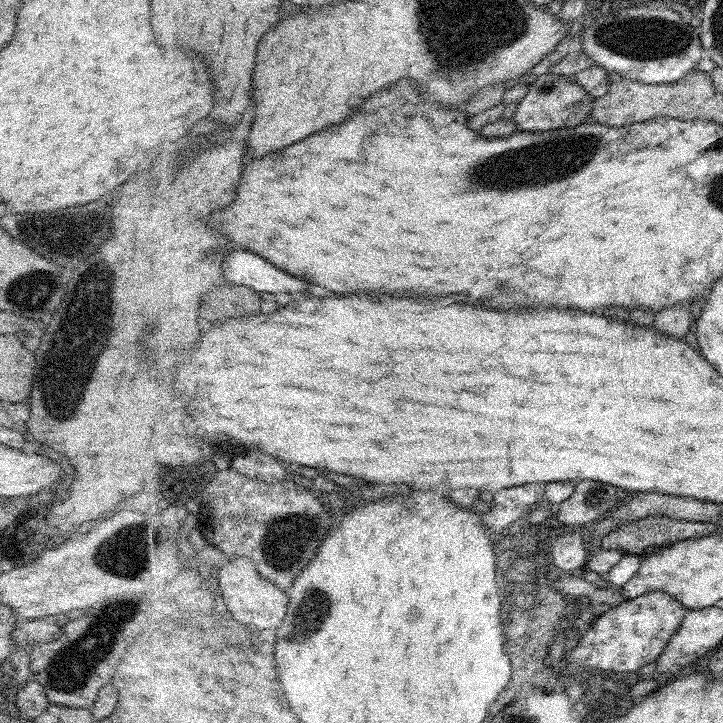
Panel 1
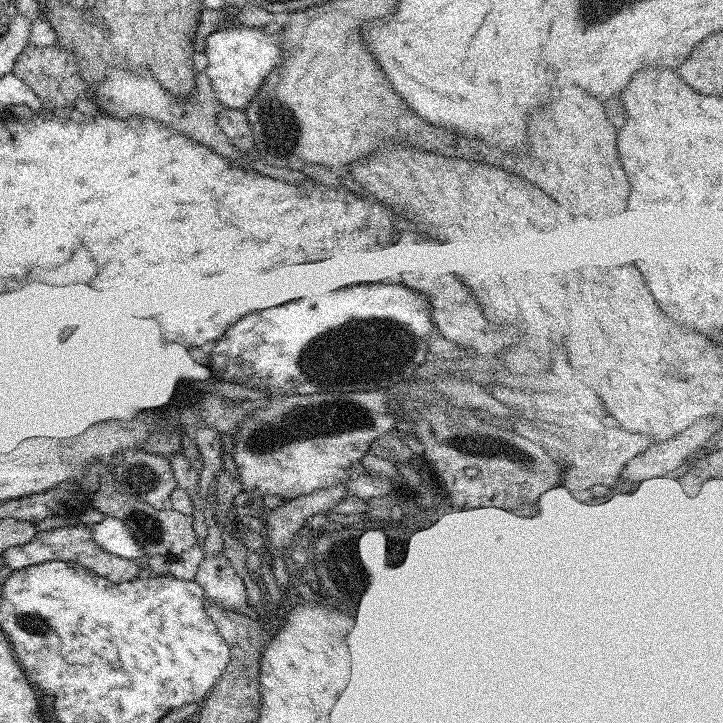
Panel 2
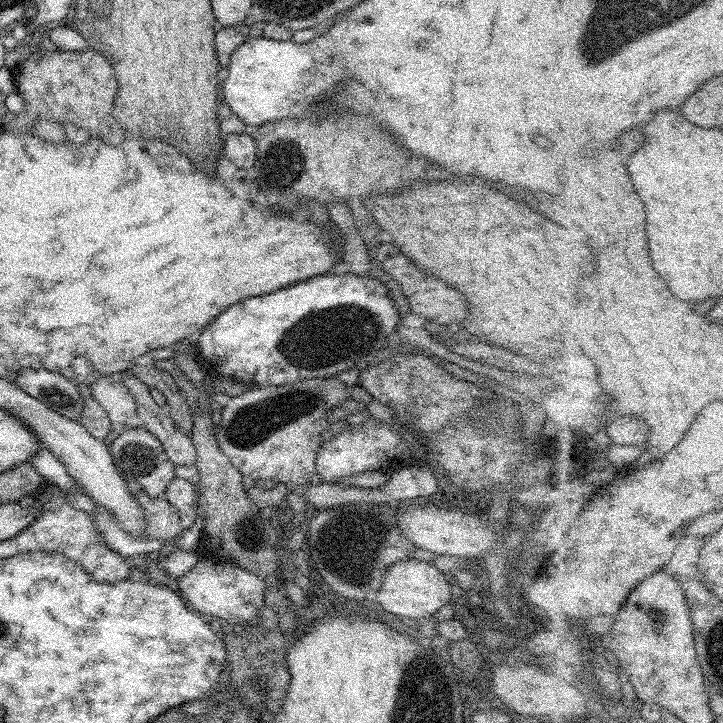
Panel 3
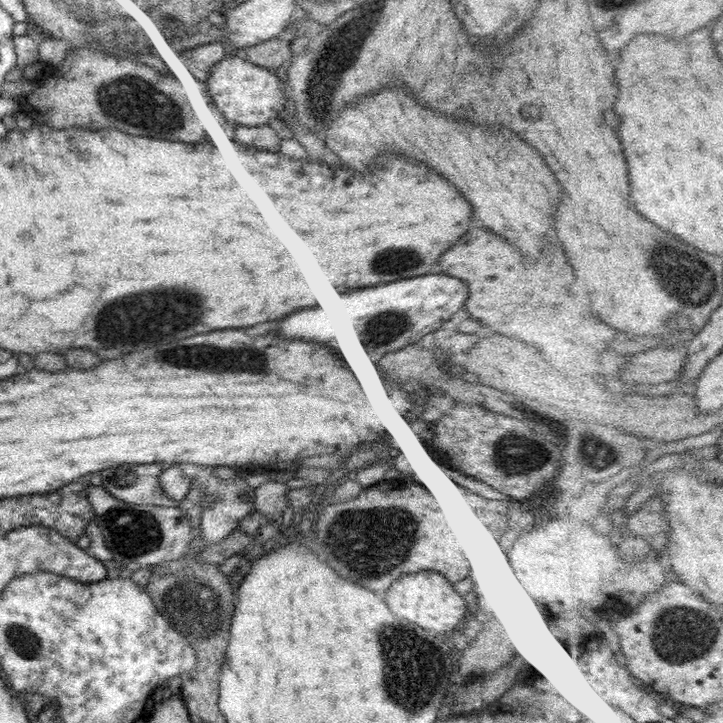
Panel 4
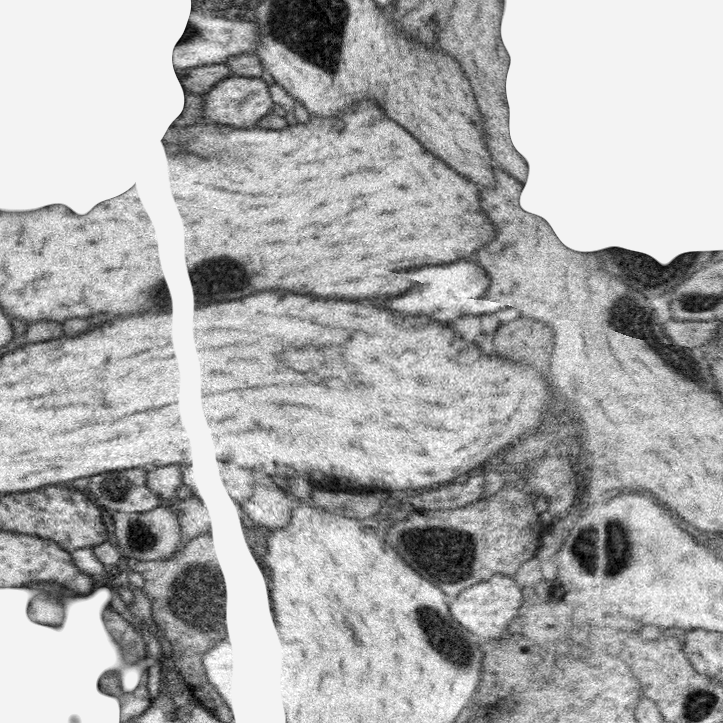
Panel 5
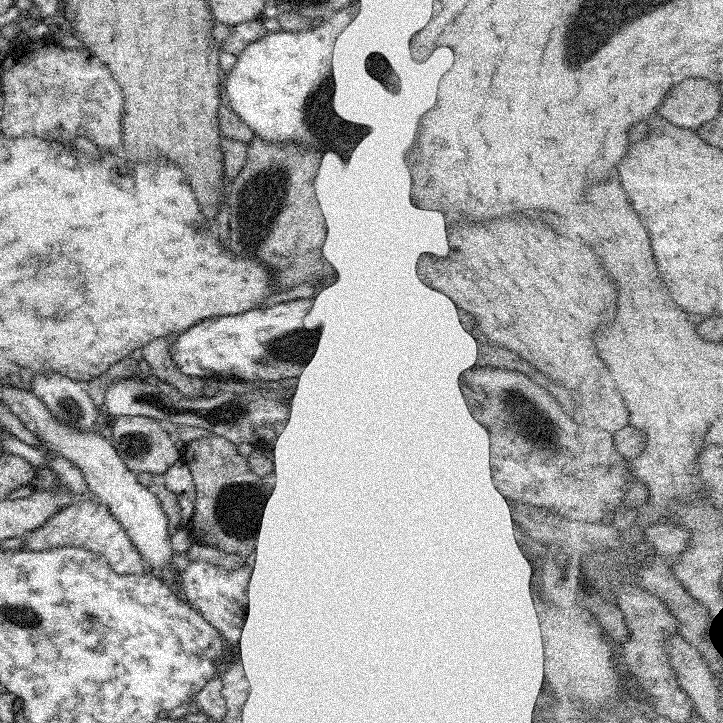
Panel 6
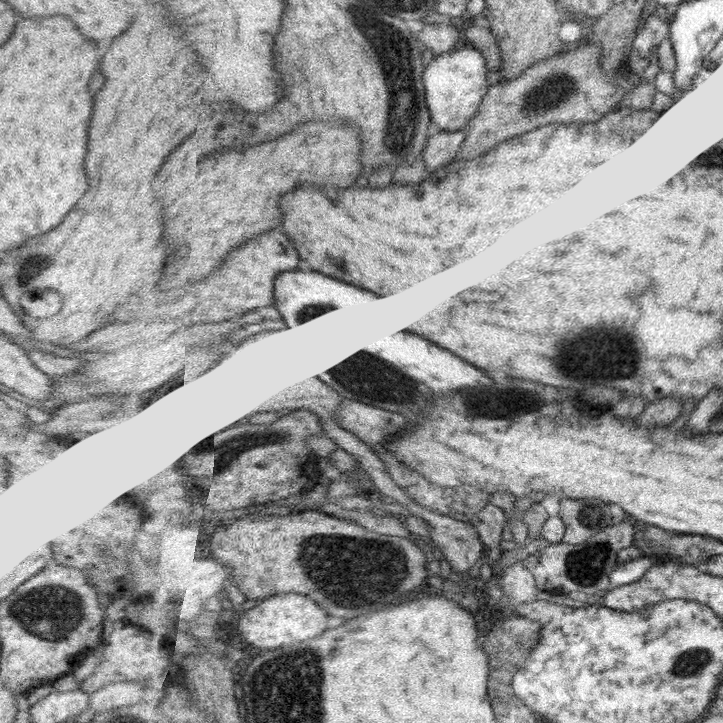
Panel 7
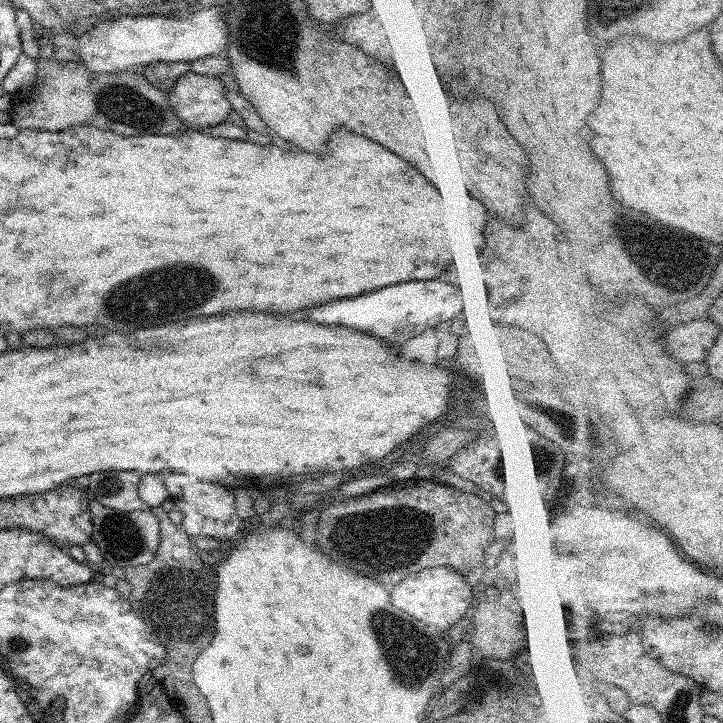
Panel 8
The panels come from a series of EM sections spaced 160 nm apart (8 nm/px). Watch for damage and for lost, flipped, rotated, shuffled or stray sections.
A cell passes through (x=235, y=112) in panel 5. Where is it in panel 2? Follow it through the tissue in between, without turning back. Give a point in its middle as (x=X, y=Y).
(x=238, y=57)

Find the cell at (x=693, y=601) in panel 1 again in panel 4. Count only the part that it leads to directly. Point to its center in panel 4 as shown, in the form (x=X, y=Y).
(x=36, y=549)

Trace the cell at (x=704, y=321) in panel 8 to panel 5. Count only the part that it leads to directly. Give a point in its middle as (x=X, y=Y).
(x=686, y=334)

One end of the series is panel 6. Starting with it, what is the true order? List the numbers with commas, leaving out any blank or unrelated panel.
6, 3, 2, 7, 4, 8, 5, 1

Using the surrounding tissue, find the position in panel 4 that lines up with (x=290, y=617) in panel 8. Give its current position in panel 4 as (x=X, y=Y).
(x=299, y=615)

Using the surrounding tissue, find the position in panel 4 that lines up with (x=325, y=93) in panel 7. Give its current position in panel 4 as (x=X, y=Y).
(x=396, y=95)

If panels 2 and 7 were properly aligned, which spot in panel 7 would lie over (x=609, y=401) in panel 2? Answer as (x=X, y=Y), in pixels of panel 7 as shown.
(x=104, y=331)

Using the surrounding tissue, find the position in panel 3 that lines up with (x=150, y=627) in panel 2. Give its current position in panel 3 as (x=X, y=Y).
(x=129, y=630)

